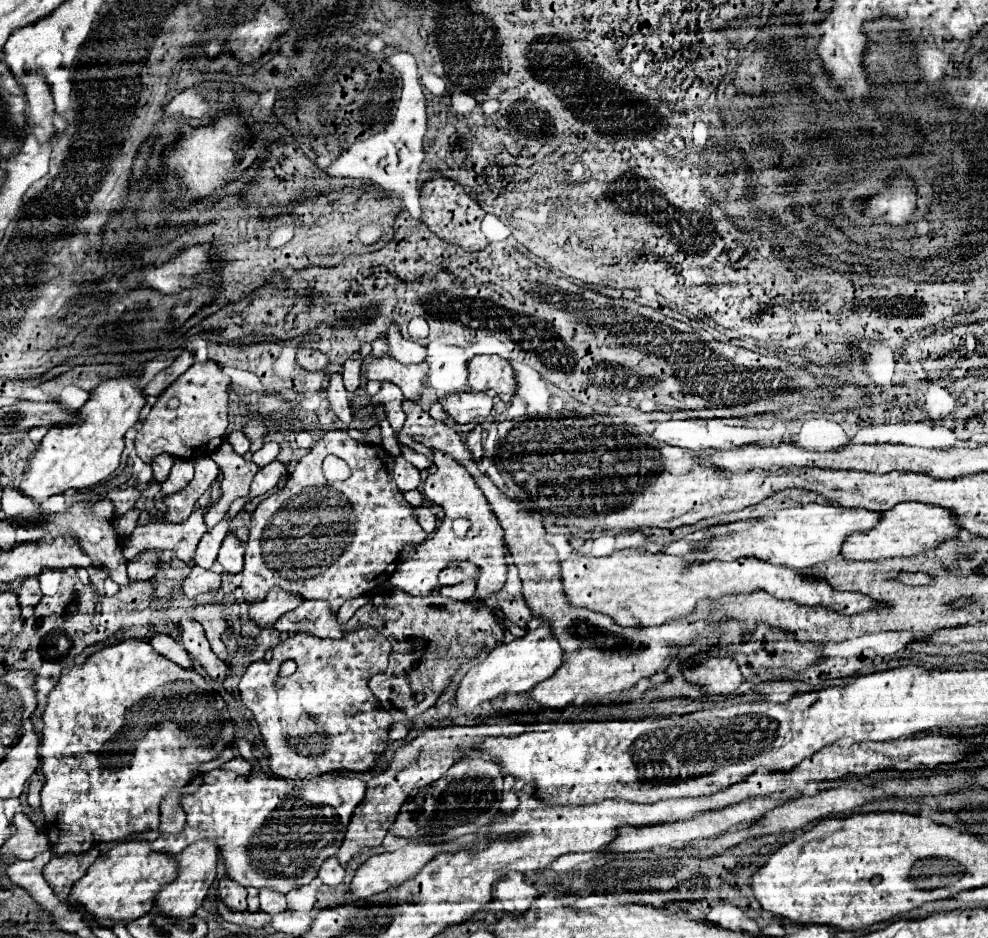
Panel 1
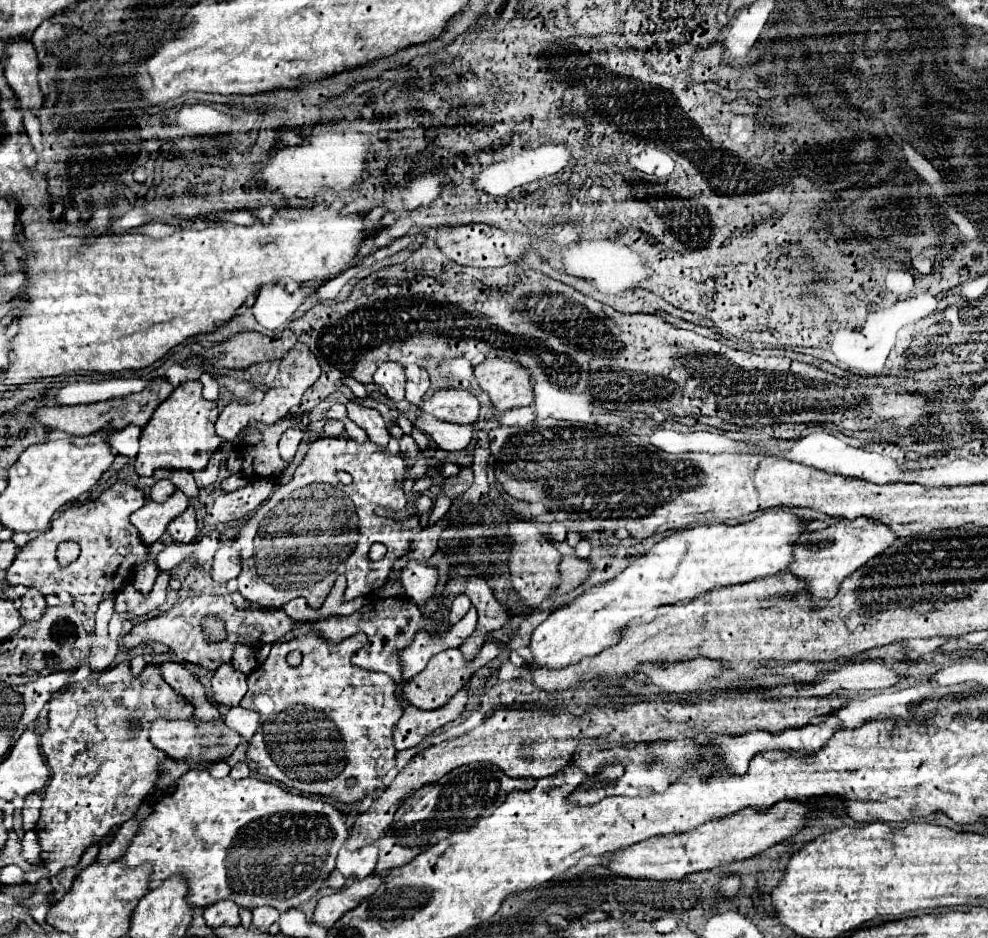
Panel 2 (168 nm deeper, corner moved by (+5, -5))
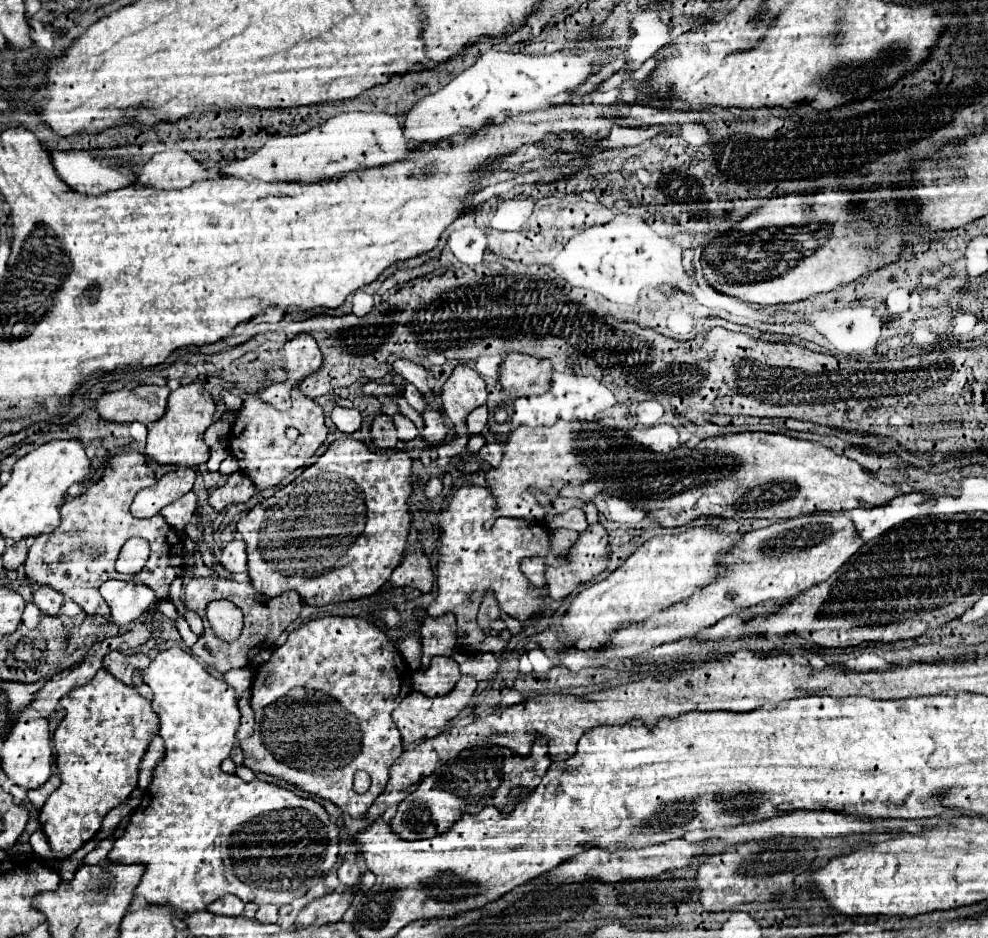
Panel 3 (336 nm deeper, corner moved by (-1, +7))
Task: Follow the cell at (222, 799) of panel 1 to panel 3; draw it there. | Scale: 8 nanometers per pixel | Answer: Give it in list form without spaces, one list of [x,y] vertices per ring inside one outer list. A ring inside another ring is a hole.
[[[177,647],[159,651],[159,655],[151,661],[151,665],[143,671],[143,679],[153,689],[153,701],[151,703],[153,703],[153,711],[159,715],[159,735],[165,741],[165,759],[155,769],[153,783],[149,785],[147,795],[145,795],[147,799],[143,799],[143,803],[137,807],[137,811],[133,813],[123,837],[119,837],[115,841],[115,845],[109,853],[109,859],[115,861],[115,863],[145,863],[147,869],[143,873],[143,879],[141,879],[139,887],[135,889],[135,897],[143,897],[147,903],[173,905],[173,907],[189,911],[189,913],[205,909],[211,901],[215,901],[217,897],[223,897],[227,893],[233,893],[233,895],[241,897],[243,903],[251,901],[251,903],[257,903],[257,905],[261,905],[261,903],[287,905],[295,897],[303,897],[337,863],[337,857],[339,857],[339,825],[333,823],[327,809],[321,803],[313,801],[313,799],[305,799],[301,795],[295,795],[293,791],[289,791],[285,787],[279,787],[275,783],[265,783],[261,779],[253,779],[253,781],[247,783],[247,781],[239,779],[237,775],[221,771],[223,759],[229,757],[229,753],[231,753],[231,749],[237,741],[237,729],[239,729],[239,723],[241,723],[241,713],[239,713],[239,707],[237,707],[237,695],[235,695],[233,687],[229,687],[223,679],[213,677],[187,651],[177,649]]]

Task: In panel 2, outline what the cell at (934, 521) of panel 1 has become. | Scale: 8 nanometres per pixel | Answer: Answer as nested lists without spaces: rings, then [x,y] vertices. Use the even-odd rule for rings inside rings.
[[[861,517],[855,521],[841,521],[823,527],[811,525],[809,533],[803,533],[795,541],[793,561],[783,573],[803,579],[807,583],[807,593],[813,599],[833,599],[845,577],[865,565],[871,557],[883,553],[889,545],[893,545],[895,539],[895,533],[891,533],[887,525],[879,525],[877,521],[867,521]]]

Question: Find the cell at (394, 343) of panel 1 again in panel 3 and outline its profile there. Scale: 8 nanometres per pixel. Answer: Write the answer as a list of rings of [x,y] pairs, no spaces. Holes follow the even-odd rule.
[[[481,405],[481,407],[473,409],[473,413],[469,413],[469,417],[467,417],[467,421],[465,421],[469,433],[471,433],[471,435],[481,433],[481,431],[485,429],[485,425],[487,425],[487,417],[489,417],[487,405]]]

